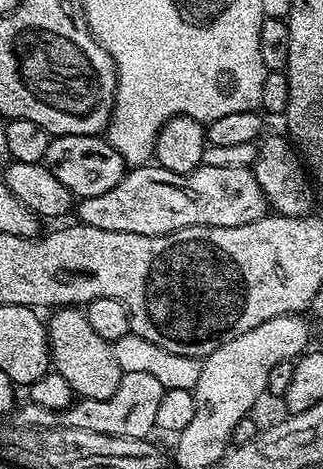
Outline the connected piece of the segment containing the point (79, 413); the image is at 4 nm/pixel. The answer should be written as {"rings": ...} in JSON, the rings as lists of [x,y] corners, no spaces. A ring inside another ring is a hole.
{"rings":[[[124,371],[121,377],[121,385],[117,385],[117,393],[113,393],[113,397],[109,397],[105,401],[76,398],[71,406],[62,412],[62,426],[76,427],[77,429],[88,428],[93,433],[105,433],[113,437],[148,438],[152,434],[150,431],[154,432],[156,430],[157,408],[159,408],[164,390],[161,381],[157,381],[157,377],[152,377],[149,373],[129,373]]]}

